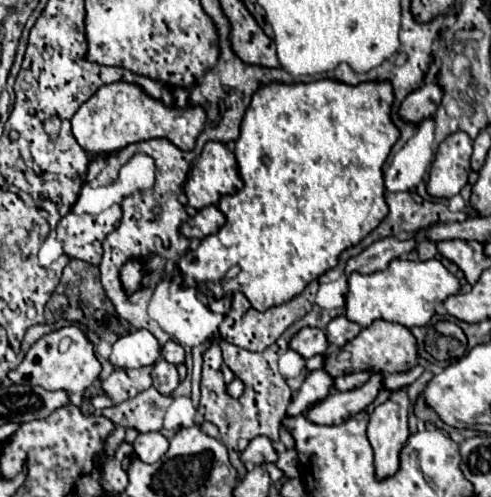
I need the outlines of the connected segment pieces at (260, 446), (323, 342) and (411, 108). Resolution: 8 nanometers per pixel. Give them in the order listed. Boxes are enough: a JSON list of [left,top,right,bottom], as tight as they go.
[[241,437,277,465],[289,327,327,359],[399,83,443,125]]

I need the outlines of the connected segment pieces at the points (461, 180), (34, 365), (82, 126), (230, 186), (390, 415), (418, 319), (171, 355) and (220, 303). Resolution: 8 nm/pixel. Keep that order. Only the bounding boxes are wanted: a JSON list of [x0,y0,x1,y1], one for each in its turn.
[[427,131,471,199],[9,327,101,405],[71,81,205,157],[185,141,243,211],[367,391,409,481],[345,259,459,327],[161,341,185,365],[209,296,231,315]]

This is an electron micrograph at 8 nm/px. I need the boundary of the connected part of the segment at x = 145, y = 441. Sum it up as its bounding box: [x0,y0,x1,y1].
[133,431,169,463]

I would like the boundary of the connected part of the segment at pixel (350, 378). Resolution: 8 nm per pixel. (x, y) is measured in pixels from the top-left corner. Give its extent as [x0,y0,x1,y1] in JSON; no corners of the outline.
[335,371,371,391]

